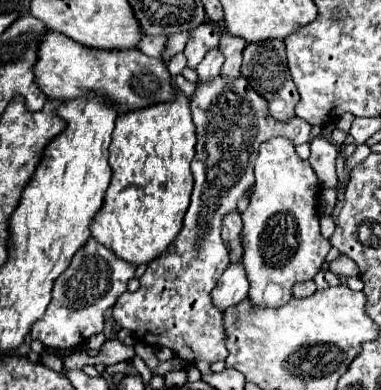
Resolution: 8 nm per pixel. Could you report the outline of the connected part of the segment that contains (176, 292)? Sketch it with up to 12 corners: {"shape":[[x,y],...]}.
{"shape":[[238,78],[196,82],[184,226],[114,320],[186,366],[226,360],[222,216],[262,142],[308,142]]}

